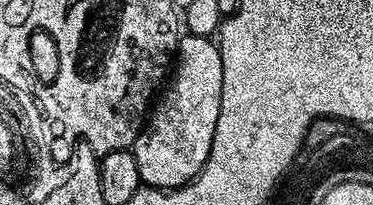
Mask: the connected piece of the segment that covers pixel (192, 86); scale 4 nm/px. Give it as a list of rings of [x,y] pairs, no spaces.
[[[179,36],[176,64],[165,86],[165,93],[166,98],[162,102],[159,100],[151,108],[145,126],[132,146],[143,186],[151,189],[178,189],[181,185],[190,184],[201,173],[210,157],[212,139],[216,135],[216,119],[220,119],[222,98],[222,56],[211,38]]]

